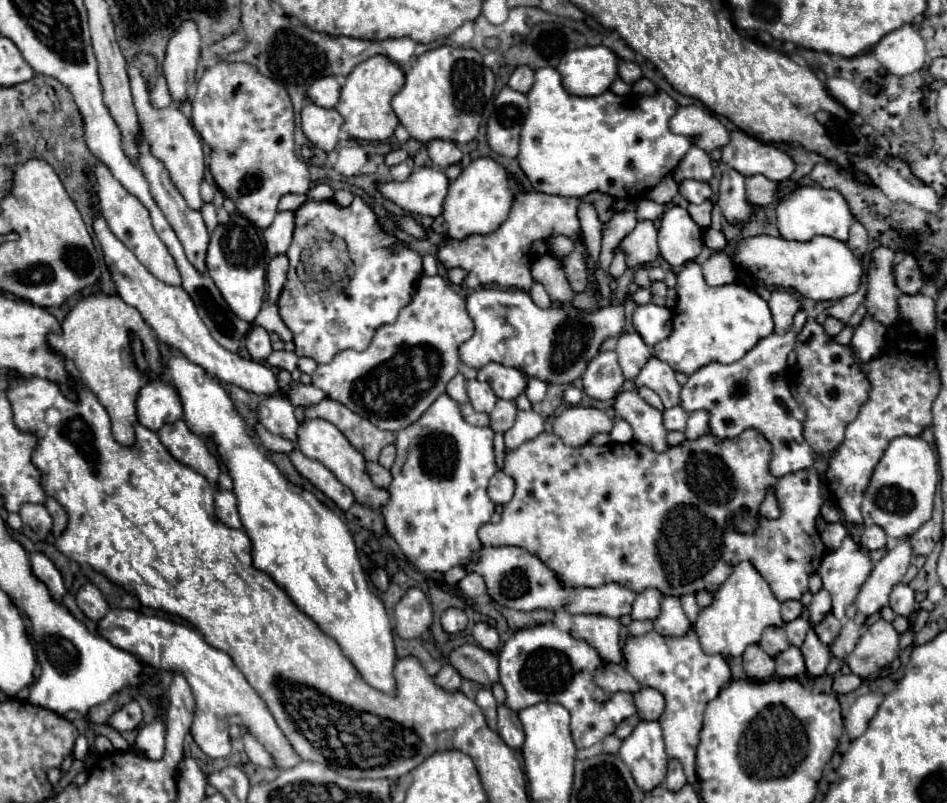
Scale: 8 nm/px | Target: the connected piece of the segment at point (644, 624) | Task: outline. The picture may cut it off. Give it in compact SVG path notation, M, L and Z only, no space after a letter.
M634 620L628 626L630 636L642 636L642 634L648 634L648 632L652 632L652 620Z

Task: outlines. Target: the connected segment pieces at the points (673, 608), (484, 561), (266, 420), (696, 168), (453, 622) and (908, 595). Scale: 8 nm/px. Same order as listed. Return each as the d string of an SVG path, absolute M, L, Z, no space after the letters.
M666 596L662 600L662 614L654 620L654 630L660 636L684 636L692 628L692 622L686 618L680 600Z
M480 548L478 560L466 566L468 572L478 572L488 586L488 594L492 600L496 600L500 606L514 608L514 610L568 610L570 614L604 614L612 618L620 618L624 614L632 612L632 604L636 598L636 592L632 592L626 586L620 584L604 584L598 588L564 588L564 584L558 580L558 576L546 568L536 556L528 554L522 548Z
M268 396L258 404L258 422L272 434L296 440L298 420L290 400L280 396Z
M692 146L688 150L688 154L682 158L682 162L678 164L678 168L672 172L672 178L676 180L676 184L680 184L682 180L688 180L688 178L708 182L712 178L712 160L710 160L710 156L702 148Z
M448 608L442 614L440 622L442 622L442 628L444 628L446 634L456 634L456 632L462 632L466 628L468 618L466 618L466 614L460 608Z
M898 584L890 594L890 608L900 616L910 616L914 612L914 608L916 608L914 590L910 586Z

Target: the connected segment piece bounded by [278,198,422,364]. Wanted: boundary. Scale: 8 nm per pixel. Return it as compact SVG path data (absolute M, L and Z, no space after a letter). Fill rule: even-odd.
M354 198L350 206L338 206L332 200L308 200L296 212L294 220L300 220L294 228L292 244L286 252L290 260L288 280L278 298L278 310L284 324L294 334L296 354L308 356L318 364L328 364L342 350L366 350L374 332L382 324L394 324L400 308L404 308L412 298L412 286L422 274L422 258L408 244L392 236L378 220L372 206ZM316 232L330 232L330 236L342 236L346 240L346 252L350 252L352 272L350 284L344 292L334 292L334 296L314 296L314 292L306 292L302 288L302 280L298 280L298 264L302 256L302 248L314 238Z

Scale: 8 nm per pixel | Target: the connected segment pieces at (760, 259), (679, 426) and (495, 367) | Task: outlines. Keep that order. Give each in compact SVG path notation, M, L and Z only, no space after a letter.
M766 234L746 238L738 244L734 262L738 268L756 274L756 280L766 286L794 288L796 292L812 300L838 300L854 294L862 278L860 260L850 252L844 242L828 236L814 236L808 242L790 242Z
M674 406L670 410L664 410L664 426L666 430L684 430L688 420L688 412L680 406Z
M490 362L478 370L478 380L484 380L492 386L498 398L514 400L518 394L526 390L526 376L520 370L506 368L502 364Z

